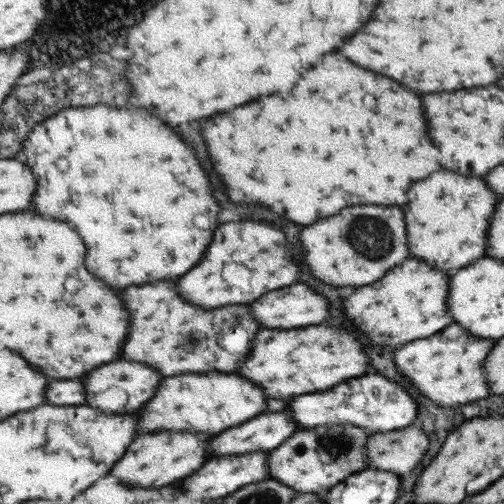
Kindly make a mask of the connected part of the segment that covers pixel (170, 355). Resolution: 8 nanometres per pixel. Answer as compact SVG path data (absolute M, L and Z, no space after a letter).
M154 282L144 286L130 286L122 290L122 298L126 308L132 314L132 330L124 342L122 358L150 365L152 369L160 371L165 377L184 375L185 373L205 373L220 371L234 373L242 362L248 360L250 348L256 334L262 330L262 323L254 319L248 305L226 305L213 309L202 307L192 308L193 304L186 302L176 290L172 282Z

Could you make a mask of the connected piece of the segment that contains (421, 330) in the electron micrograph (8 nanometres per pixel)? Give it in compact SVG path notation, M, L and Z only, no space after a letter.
M410 257L376 282L356 287L344 300L344 313L356 326L356 334L366 336L370 347L376 345L400 347L413 340L420 340L444 330L454 324L454 317L448 312L449 273Z

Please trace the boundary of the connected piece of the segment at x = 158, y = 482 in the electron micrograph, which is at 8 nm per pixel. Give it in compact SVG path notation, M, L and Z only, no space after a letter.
M174 431L137 435L109 474L128 487L158 488L176 483L213 459L210 455L212 438L214 435Z

